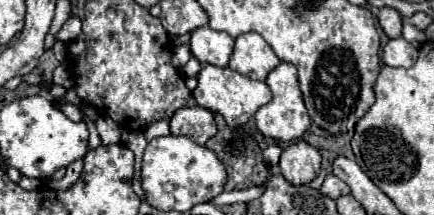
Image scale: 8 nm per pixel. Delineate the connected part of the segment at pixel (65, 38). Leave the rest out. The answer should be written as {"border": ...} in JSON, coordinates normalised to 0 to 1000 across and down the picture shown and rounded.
{"border":[[[159,84],[145,130],[127,158],[127,186],[141,186],[141,195],[168,195],[187,149],[187,93],[182,84]]]}

